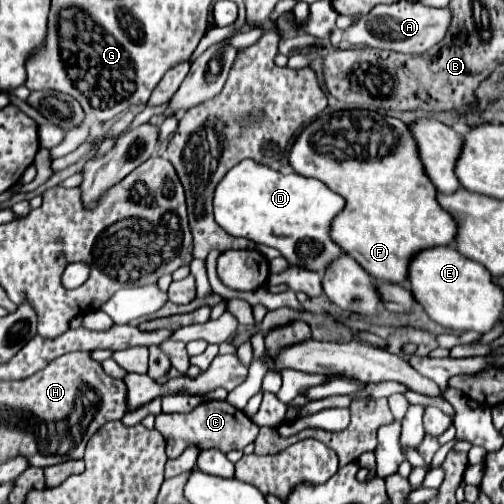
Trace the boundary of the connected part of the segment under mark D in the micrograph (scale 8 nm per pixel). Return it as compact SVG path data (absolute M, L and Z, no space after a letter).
M241 160L233 166L215 190L215 222L231 236L243 236L277 248L291 266L323 272L337 258L345 256L343 248L329 236L333 218L345 208L345 198L321 180L301 174L281 174L253 160Z

